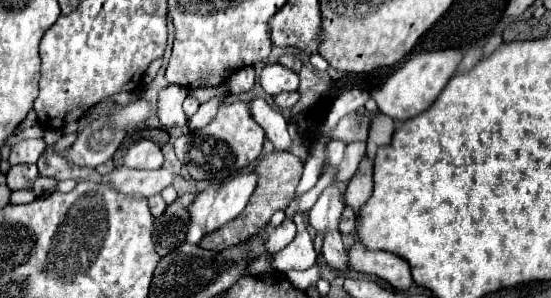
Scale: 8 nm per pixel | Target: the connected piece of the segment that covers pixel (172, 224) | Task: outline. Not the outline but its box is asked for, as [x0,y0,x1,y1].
[155,194,195,256]

